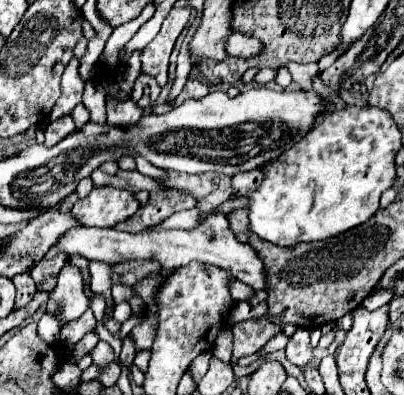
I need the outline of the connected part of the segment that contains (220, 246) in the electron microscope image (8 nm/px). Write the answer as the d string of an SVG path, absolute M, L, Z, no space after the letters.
M220 212L210 214L208 218L204 218L204 222L200 226L196 226L192 230L162 230L162 232L130 234L130 232L118 232L114 228L76 226L76 228L70 228L56 242L56 246L68 256L80 254L88 260L102 260L108 264L120 264L126 260L146 260L146 258L158 260L164 268L188 266L190 262L212 264L212 266L218 266L218 268L232 272L234 278L242 280L250 288L256 288L256 290L264 288L262 260L256 256L256 252L250 244L244 244L234 236L226 216Z

